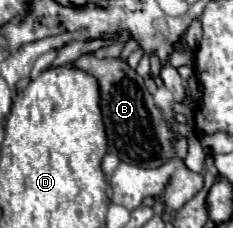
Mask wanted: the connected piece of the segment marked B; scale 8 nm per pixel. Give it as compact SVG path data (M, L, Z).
M86 54L74 60L72 66L76 66L78 70L84 70L86 74L98 80L100 110L102 110L102 120L106 126L110 154L118 156L122 162L142 166L142 168L158 168L168 158L176 158L176 156L186 158L188 142L184 138L172 142L174 134L168 130L144 80L126 62L112 60L112 58L98 60L92 54Z

